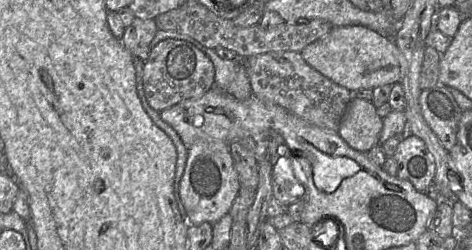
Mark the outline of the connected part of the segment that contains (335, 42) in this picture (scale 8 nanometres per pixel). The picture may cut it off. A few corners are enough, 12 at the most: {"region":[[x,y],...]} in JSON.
{"region":[[334,27],[300,53],[349,91],[402,79],[394,41]]}

